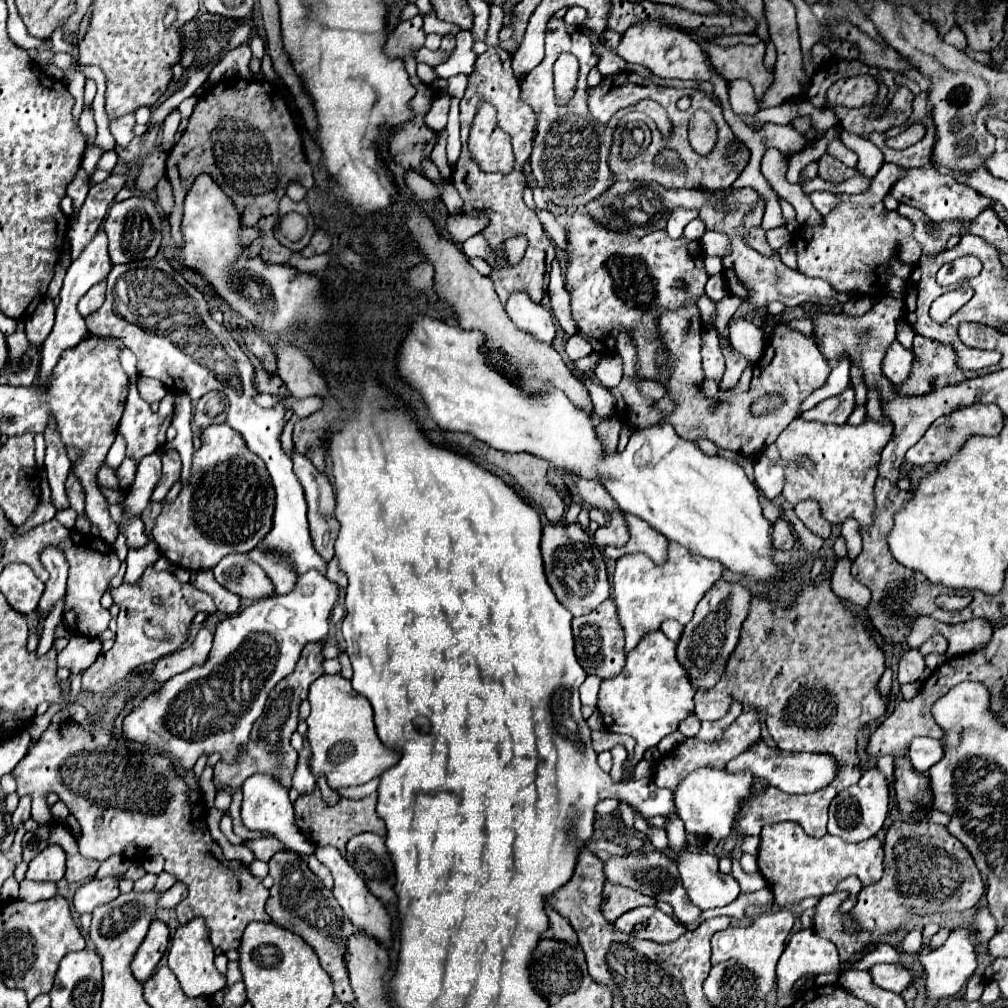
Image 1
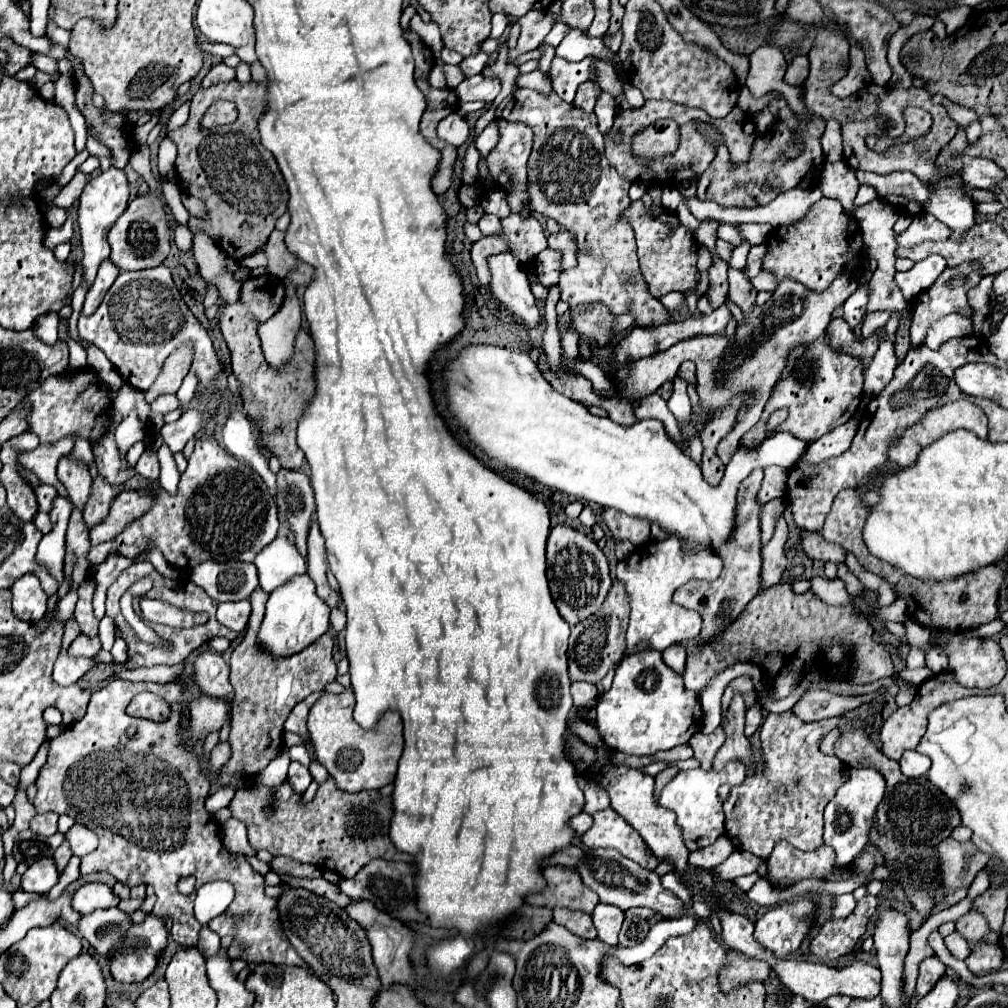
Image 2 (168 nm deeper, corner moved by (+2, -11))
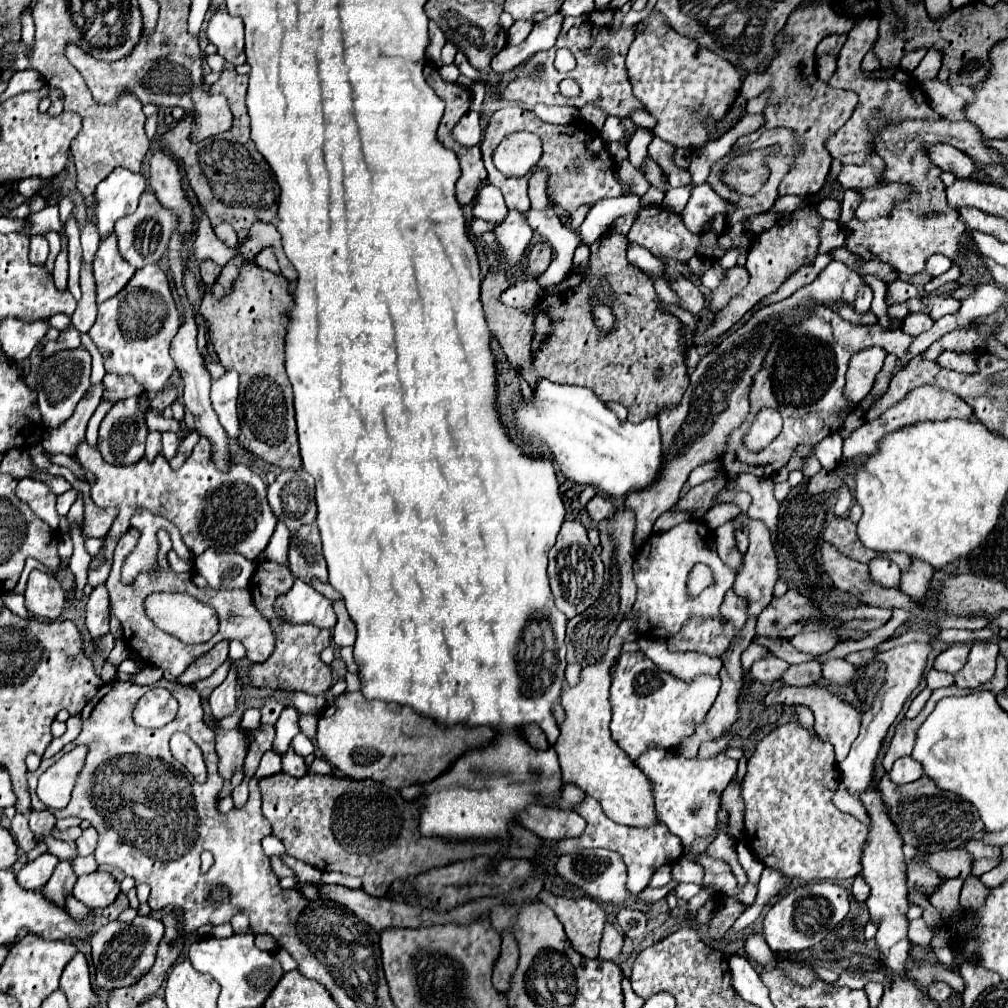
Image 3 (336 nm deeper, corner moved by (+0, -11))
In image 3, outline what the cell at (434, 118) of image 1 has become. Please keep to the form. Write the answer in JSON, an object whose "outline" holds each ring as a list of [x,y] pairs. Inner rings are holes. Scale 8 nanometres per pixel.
{"outline":[[[467,112],[461,122],[457,122],[453,136],[461,146],[477,146],[481,140],[481,124],[479,124],[479,114],[477,112]]]}

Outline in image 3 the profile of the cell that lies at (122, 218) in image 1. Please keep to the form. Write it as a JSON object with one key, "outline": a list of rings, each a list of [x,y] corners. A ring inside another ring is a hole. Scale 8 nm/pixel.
{"outline":[[[143,192],[139,200],[139,208],[133,214],[117,220],[115,224],[115,234],[119,238],[119,254],[135,268],[155,264],[167,252],[171,234],[175,234],[175,226],[177,226],[177,218],[171,214],[171,210],[161,206],[161,202],[155,198],[153,192]]]}

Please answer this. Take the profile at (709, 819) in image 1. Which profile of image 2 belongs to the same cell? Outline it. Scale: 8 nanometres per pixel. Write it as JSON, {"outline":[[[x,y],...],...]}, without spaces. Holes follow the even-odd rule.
{"outline":[[[737,760],[727,762],[723,770],[703,770],[703,768],[691,768],[691,770],[681,770],[663,790],[659,796],[659,804],[667,810],[673,810],[677,814],[677,826],[681,828],[683,842],[685,846],[693,852],[705,846],[711,846],[721,834],[723,834],[723,804],[717,796],[717,790],[721,784],[737,786],[745,780],[745,766]]]}

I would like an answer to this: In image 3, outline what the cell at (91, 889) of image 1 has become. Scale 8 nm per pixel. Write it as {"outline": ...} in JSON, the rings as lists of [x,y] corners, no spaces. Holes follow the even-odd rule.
{"outline":[[[93,872],[87,876],[79,876],[73,888],[73,896],[93,910],[111,906],[117,894],[119,894],[119,882],[107,872]]]}

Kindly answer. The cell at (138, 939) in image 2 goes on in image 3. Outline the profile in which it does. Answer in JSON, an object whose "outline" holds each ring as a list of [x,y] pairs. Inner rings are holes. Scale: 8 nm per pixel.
{"outline":[[[137,916],[131,924],[113,920],[113,922],[101,926],[95,932],[95,936],[91,938],[97,986],[101,986],[105,990],[115,990],[121,986],[131,986],[139,978],[143,978],[155,962],[157,946],[163,938],[163,932],[165,932],[163,922],[153,916]]]}

